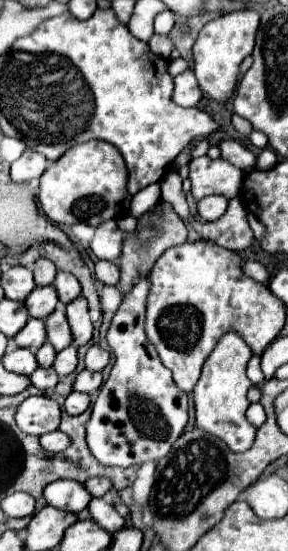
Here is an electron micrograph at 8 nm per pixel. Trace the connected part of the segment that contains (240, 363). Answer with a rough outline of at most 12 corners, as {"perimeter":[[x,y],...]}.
{"perimeter":[[224,333],[192,391],[196,425],[248,451],[252,351]]}

